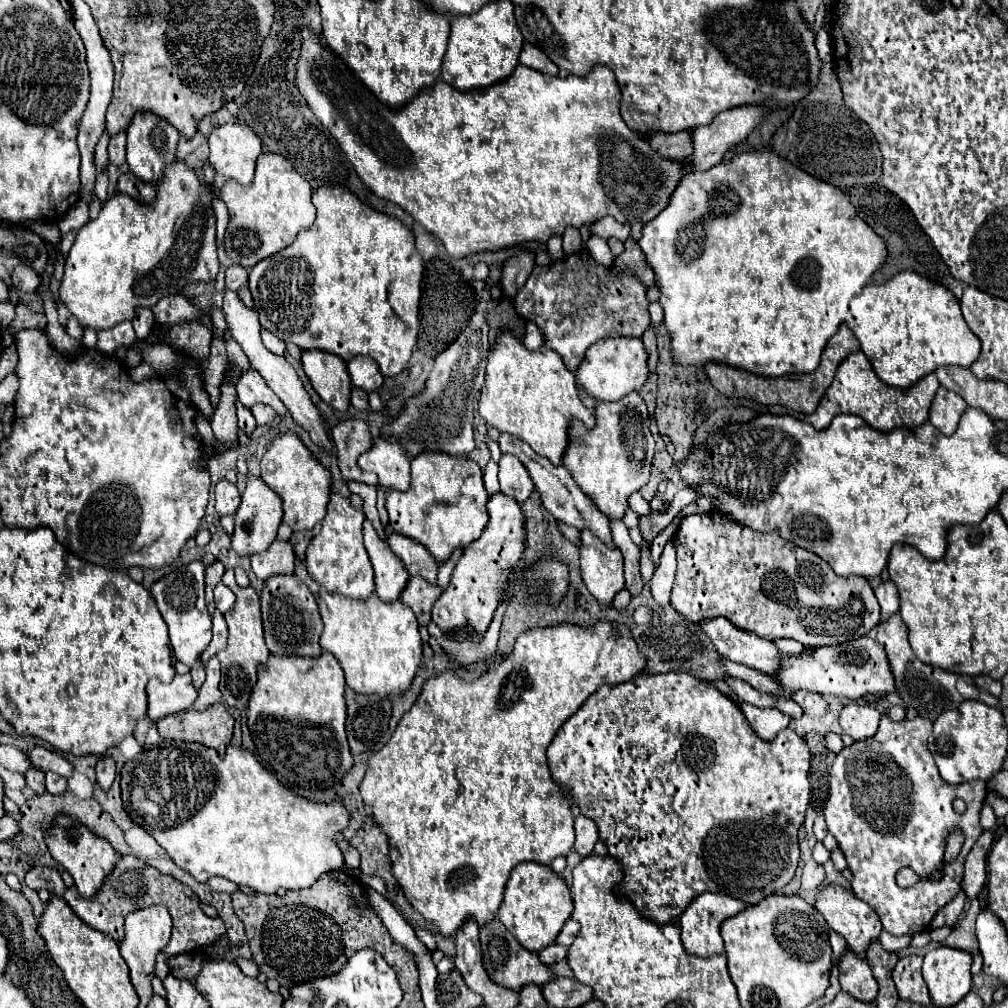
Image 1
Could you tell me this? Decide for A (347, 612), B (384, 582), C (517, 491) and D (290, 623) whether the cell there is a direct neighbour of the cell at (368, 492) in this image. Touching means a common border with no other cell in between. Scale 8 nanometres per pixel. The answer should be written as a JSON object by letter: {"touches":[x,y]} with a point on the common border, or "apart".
{"A":"apart","B":{"touches":[375,529]},"C":"apart","D":"apart"}

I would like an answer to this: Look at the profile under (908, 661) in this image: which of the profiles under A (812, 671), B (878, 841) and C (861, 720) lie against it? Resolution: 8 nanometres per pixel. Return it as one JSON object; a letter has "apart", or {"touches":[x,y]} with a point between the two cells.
{"A":{"touches":[888,663]},"B":{"touches":[924,717]},"C":"apart"}

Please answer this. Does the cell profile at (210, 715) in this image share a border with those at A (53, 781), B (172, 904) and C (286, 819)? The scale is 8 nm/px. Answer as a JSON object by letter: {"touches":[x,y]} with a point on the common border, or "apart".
{"A":"apart","B":"apart","C":{"touches":[194,741]}}

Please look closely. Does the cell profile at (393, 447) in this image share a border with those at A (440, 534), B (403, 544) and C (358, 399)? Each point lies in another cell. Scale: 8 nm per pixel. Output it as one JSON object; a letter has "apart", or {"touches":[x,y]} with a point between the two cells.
{"A":{"touches":[408,484]},"B":"apart","C":"apart"}

